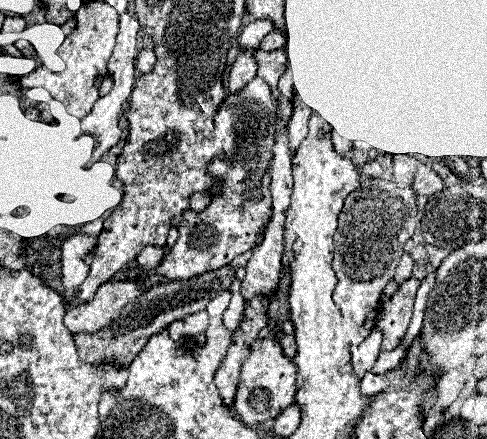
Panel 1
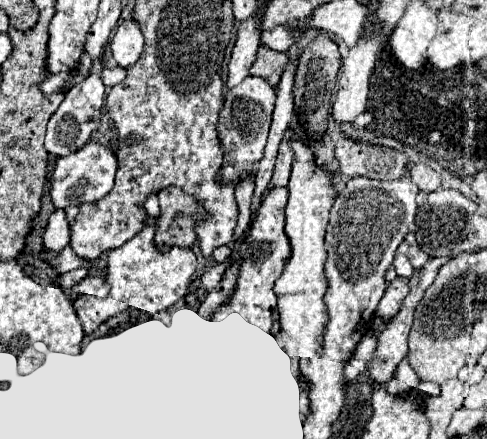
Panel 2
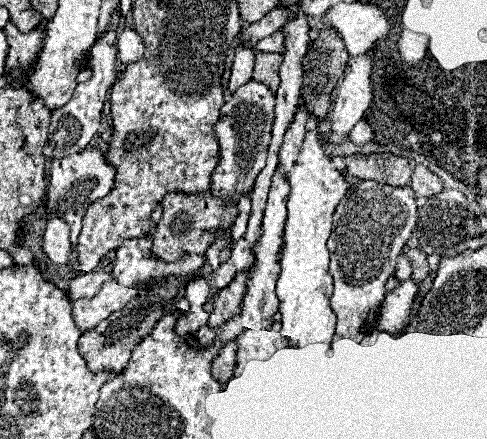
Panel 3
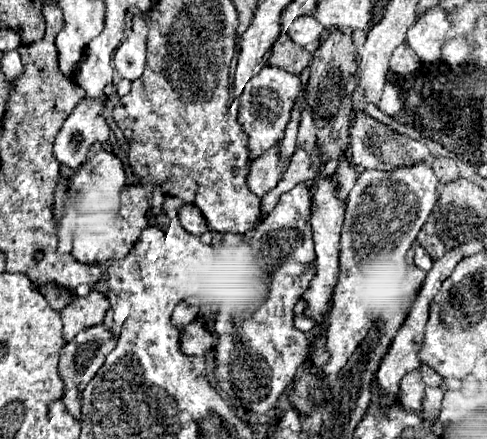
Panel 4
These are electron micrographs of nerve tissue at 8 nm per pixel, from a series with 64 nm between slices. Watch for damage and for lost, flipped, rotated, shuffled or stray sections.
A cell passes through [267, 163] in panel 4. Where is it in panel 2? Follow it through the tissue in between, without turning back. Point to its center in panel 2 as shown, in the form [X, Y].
[244, 192]

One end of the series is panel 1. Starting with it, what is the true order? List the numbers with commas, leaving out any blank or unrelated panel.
1, 3, 2, 4

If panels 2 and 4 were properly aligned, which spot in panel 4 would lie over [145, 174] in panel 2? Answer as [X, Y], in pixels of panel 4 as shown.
[151, 187]

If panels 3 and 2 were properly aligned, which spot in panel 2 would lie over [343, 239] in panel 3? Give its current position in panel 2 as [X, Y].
[341, 239]

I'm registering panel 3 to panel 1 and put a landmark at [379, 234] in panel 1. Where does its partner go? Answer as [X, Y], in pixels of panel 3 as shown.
[376, 240]

